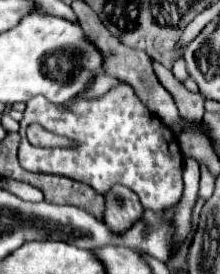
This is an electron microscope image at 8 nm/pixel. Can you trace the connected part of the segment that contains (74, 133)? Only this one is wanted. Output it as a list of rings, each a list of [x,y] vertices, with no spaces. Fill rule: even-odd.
[[[120,82],[118,86],[110,88],[100,98],[80,98],[78,96],[72,102],[62,104],[62,106],[48,102],[44,96],[34,96],[32,100],[26,102],[24,118],[20,120],[20,136],[22,136],[22,142],[20,142],[18,158],[20,158],[20,164],[30,172],[66,176],[66,178],[72,178],[76,182],[82,182],[82,184],[98,190],[98,194],[102,194],[102,196],[106,196],[112,190],[112,186],[120,184],[120,186],[134,190],[138,194],[142,206],[152,212],[162,212],[168,206],[178,204],[182,198],[184,156],[178,146],[178,136],[172,132],[170,126],[166,126],[156,114],[152,114],[142,104],[142,100],[134,94],[134,88],[130,88],[130,84],[126,84],[126,82]],[[34,122],[42,124],[46,130],[50,130],[54,134],[72,138],[76,144],[72,148],[36,148],[36,146],[32,146],[26,140],[26,128]]]

